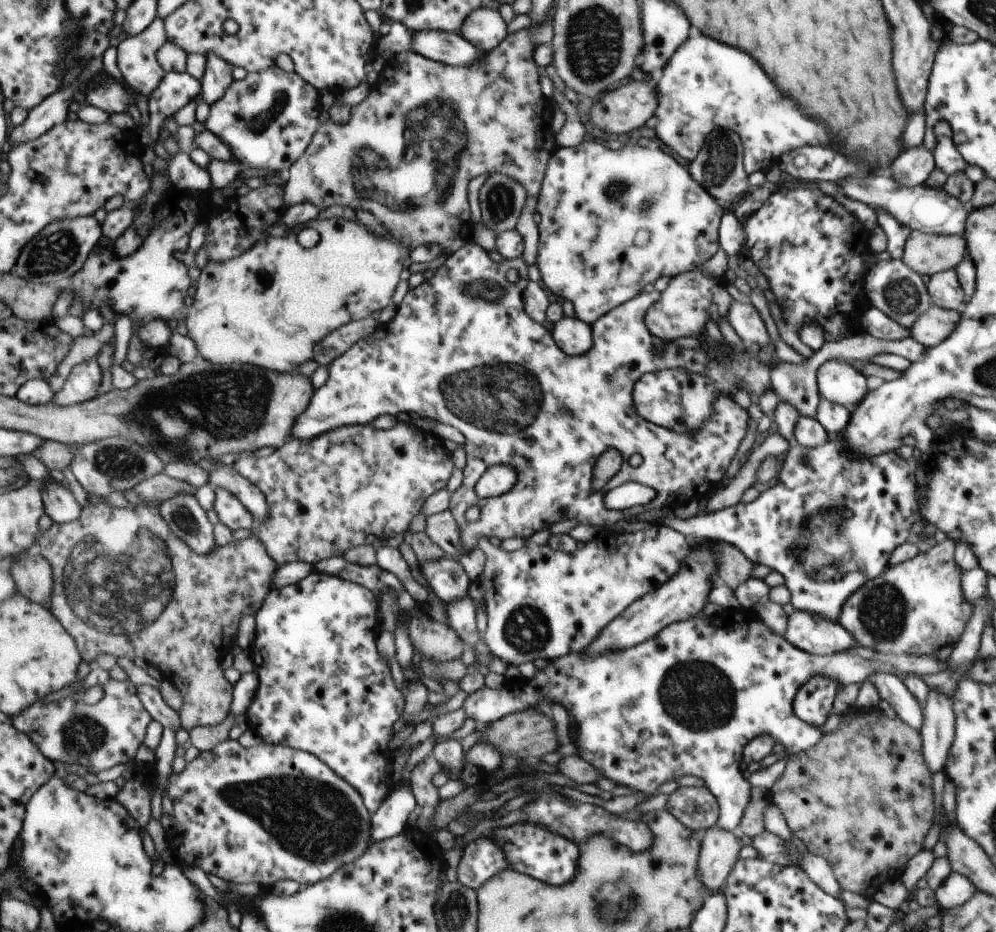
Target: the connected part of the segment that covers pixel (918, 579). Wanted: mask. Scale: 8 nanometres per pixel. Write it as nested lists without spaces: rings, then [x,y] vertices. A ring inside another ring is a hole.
[[[945,538],[927,552],[918,552],[907,561],[889,565],[876,579],[861,584],[846,602],[836,622],[857,642],[858,646],[884,654],[934,654],[947,644],[955,645],[972,616],[972,604],[961,594],[961,570],[955,562],[955,544]]]

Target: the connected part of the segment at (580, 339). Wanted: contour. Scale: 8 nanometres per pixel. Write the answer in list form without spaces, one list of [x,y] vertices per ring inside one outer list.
[[[576,317],[561,319],[553,326],[552,336],[566,356],[581,356],[591,349],[591,330]]]

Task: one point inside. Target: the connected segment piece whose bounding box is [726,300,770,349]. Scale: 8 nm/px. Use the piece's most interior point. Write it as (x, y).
(744, 319)

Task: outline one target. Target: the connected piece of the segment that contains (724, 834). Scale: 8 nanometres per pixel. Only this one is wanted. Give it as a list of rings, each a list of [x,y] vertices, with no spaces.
[[[716,825],[705,830],[700,842],[699,876],[709,894],[722,889],[742,847],[740,840],[727,830]]]

